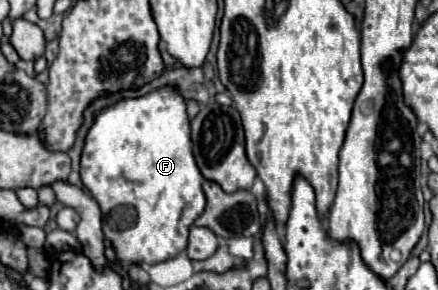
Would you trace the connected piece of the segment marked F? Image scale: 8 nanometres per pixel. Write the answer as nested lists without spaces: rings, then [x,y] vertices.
[[[167,87],[167,89],[155,91],[151,95],[145,95],[141,99],[119,101],[115,107],[103,109],[97,115],[97,119],[95,119],[93,127],[89,129],[87,139],[85,139],[85,147],[83,147],[83,155],[81,155],[81,179],[83,179],[83,185],[91,191],[93,199],[101,207],[103,235],[105,235],[105,239],[111,241],[111,245],[115,249],[115,255],[117,255],[117,261],[121,265],[133,265],[133,263],[157,265],[157,263],[163,263],[163,261],[173,259],[179,253],[183,253],[187,237],[189,237],[189,227],[195,223],[197,215],[201,215],[201,211],[205,209],[205,195],[203,195],[203,189],[201,189],[203,175],[199,173],[199,169],[195,165],[195,159],[193,159],[193,153],[191,153],[191,129],[189,129],[189,119],[187,119],[187,113],[185,113],[185,99],[179,95],[179,91]]]

